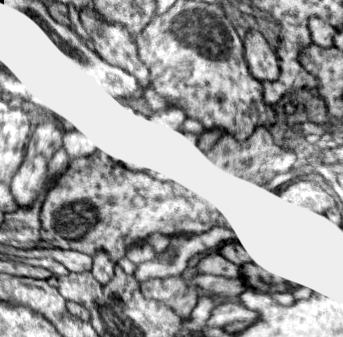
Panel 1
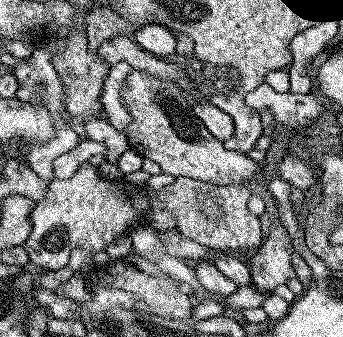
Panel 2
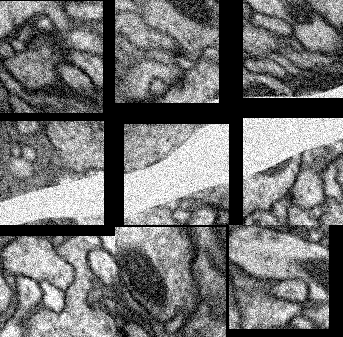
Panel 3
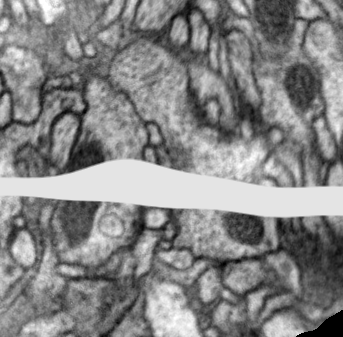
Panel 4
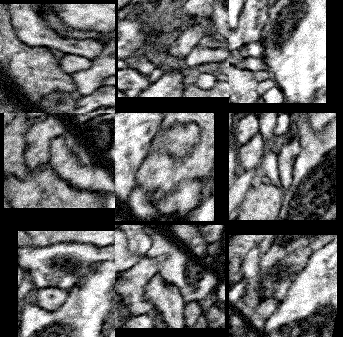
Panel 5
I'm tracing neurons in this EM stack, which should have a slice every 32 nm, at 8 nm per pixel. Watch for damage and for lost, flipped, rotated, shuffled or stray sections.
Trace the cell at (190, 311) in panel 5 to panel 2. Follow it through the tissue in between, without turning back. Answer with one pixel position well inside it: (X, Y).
(15, 256)

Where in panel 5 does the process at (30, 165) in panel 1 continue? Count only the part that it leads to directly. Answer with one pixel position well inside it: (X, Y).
(170, 299)

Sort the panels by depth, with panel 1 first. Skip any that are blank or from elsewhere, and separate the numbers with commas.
1, 3, 4, 2, 5

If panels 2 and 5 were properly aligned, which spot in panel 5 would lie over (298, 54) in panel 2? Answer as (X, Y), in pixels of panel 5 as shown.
(41, 39)

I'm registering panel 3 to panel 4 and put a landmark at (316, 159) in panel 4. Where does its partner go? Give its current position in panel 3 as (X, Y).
(281, 40)

